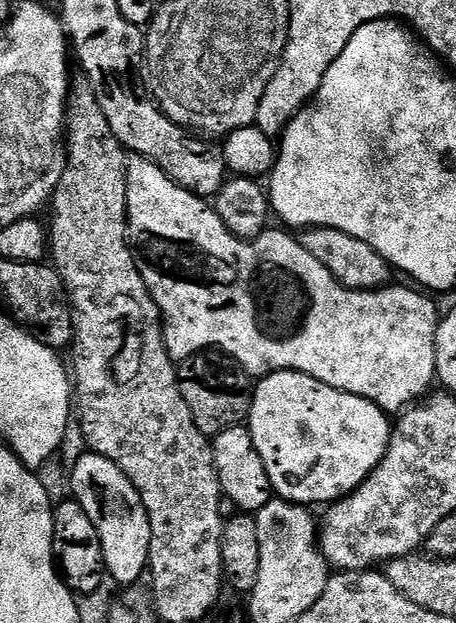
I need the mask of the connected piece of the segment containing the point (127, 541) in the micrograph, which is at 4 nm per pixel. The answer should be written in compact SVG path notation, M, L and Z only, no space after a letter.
M86 451L71 469L73 475L72 499L87 510L87 518L95 522L99 530L99 542L103 546L105 571L108 579L120 586L136 584L146 575L151 550L151 522L135 486L106 456Z

